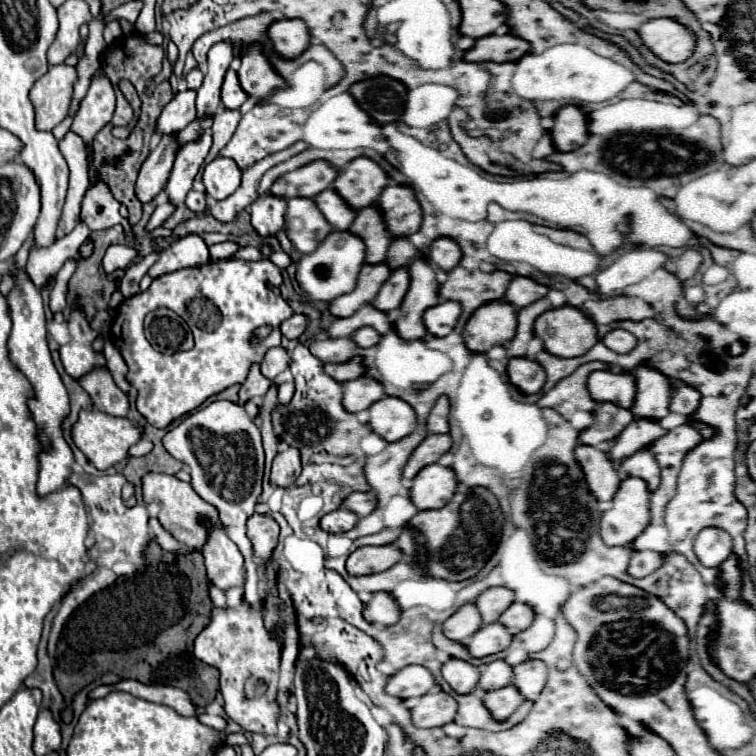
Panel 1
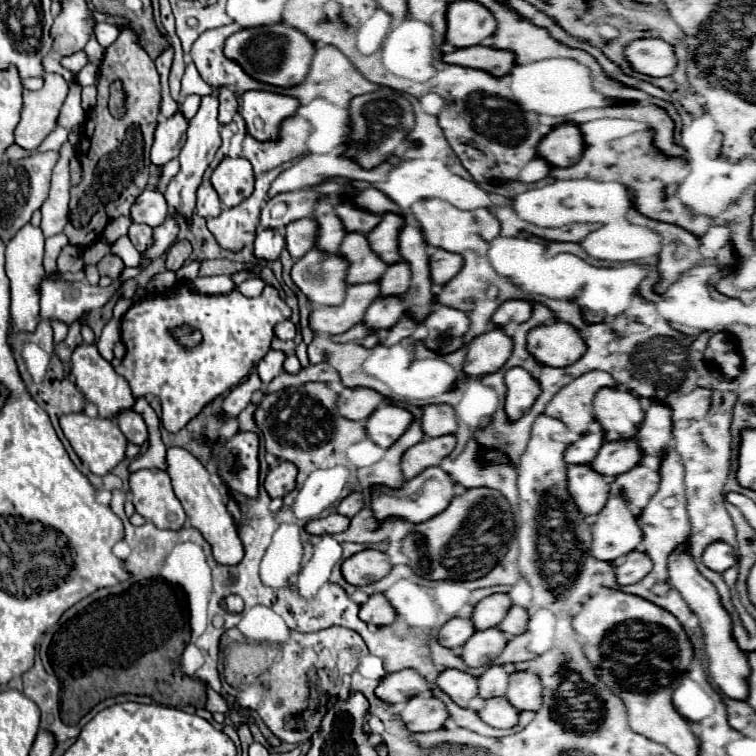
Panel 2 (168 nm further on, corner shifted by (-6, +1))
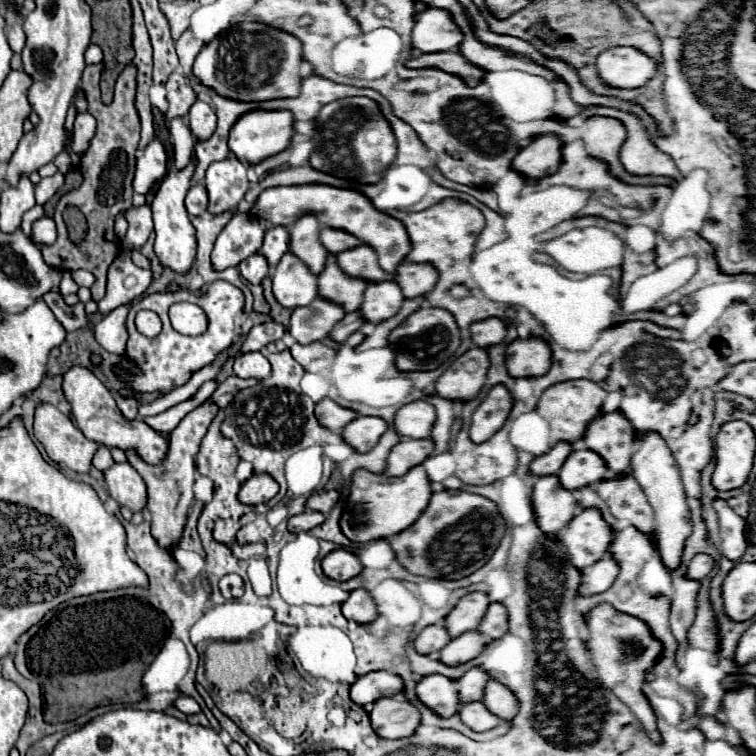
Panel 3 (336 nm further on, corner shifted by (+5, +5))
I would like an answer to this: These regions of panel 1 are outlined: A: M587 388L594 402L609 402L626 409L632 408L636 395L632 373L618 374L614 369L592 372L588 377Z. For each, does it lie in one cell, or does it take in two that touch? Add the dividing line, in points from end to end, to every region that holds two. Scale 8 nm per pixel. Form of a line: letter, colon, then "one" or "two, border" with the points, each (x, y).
A: one

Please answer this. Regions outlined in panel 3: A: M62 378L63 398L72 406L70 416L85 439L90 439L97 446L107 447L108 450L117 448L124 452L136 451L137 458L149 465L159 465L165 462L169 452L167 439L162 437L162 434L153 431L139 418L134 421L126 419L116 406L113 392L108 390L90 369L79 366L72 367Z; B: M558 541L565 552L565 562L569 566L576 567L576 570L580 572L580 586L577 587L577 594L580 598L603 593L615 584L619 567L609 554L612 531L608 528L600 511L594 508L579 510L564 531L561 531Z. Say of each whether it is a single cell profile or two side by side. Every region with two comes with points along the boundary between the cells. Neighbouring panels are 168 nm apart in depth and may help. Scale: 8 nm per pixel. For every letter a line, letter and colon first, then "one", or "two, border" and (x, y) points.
A: one
B: two, border (609, 555), (586, 566), (581, 572)

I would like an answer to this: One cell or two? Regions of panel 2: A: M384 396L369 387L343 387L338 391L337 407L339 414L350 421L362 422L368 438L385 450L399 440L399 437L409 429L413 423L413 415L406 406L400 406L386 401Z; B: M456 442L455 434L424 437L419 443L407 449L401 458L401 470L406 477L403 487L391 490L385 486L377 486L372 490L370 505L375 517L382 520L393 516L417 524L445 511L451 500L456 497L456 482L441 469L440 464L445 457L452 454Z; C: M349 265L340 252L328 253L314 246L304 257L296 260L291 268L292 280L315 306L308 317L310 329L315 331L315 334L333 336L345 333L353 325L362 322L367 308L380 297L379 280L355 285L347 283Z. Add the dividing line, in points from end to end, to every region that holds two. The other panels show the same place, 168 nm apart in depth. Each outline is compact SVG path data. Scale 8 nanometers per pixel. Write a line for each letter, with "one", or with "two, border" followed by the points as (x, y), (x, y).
A: two, border (386, 402), (381, 404), (363, 423)
B: two, border (439, 466), (427, 466), (406, 480)
C: two, border (349, 284), (343, 300), (338, 304), (315, 306)

